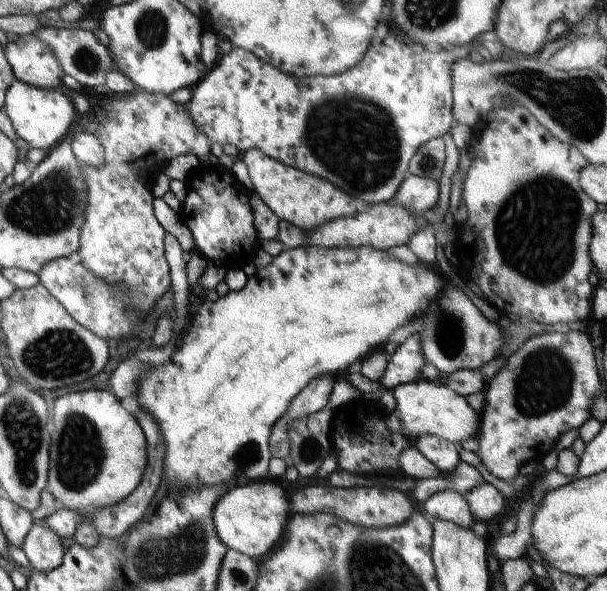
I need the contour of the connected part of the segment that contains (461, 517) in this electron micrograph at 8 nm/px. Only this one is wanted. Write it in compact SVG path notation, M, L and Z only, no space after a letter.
M453 489L436 493L425 503L423 511L430 519L442 519L463 527L471 527L475 520L464 497Z

